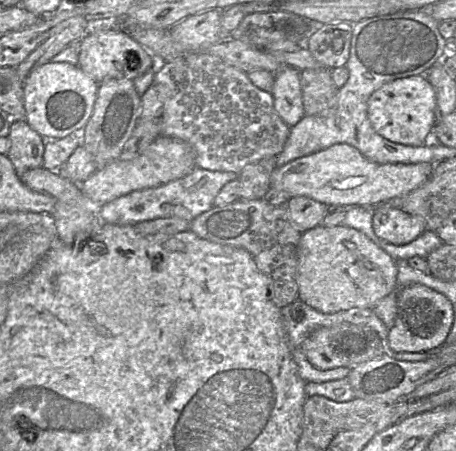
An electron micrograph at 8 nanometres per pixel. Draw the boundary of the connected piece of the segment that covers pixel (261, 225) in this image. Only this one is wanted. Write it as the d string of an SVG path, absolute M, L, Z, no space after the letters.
M262 198L213 206L195 217L188 230L211 242L242 248L249 252L257 268L270 278L271 298L280 309L299 299L296 273L298 244L302 233L292 226L286 205L271 205Z

